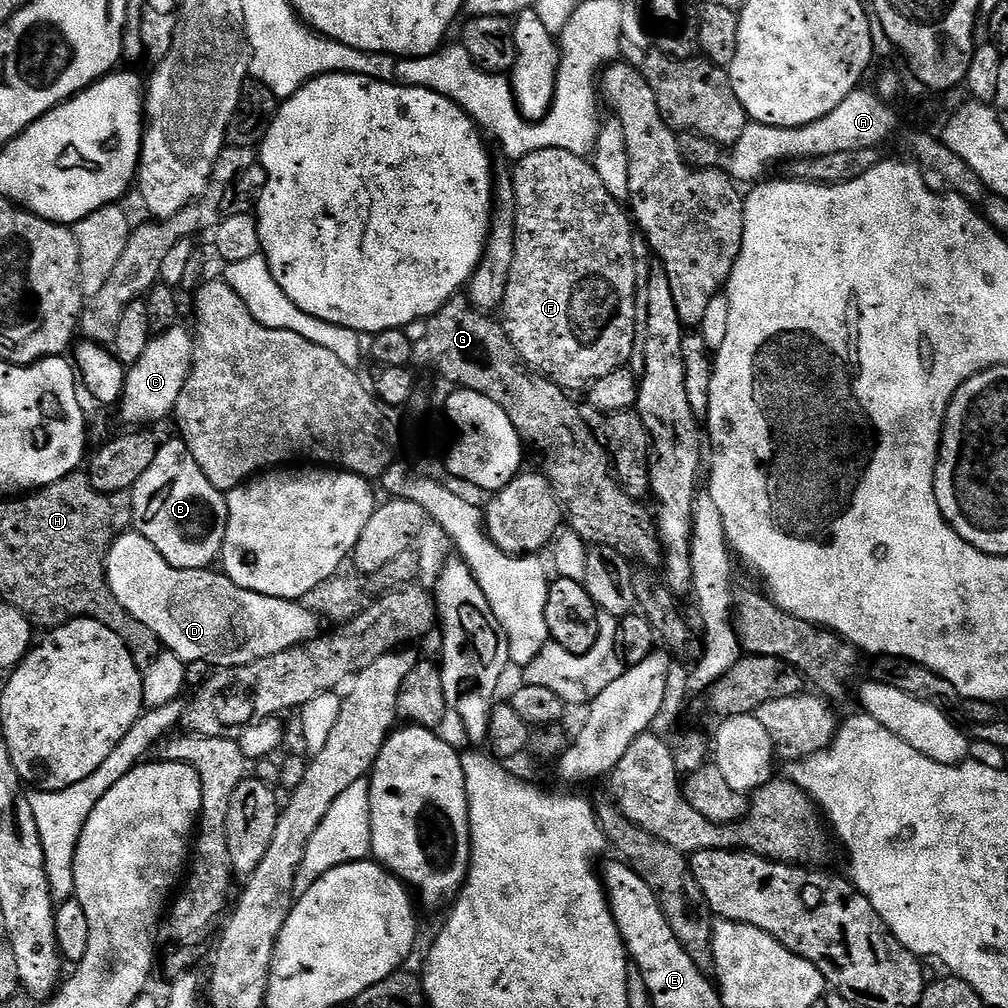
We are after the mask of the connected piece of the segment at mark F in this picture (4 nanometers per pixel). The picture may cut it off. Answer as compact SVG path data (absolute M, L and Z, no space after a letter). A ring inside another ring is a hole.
M561 148L534 150L523 156L521 160L515 161L512 185L516 199L516 237L514 238L514 266L510 266L510 278L502 305L504 333L508 335L514 350L529 368L535 370L541 377L560 385L569 393L575 394L579 388L587 389L598 378L625 367L631 358L631 348L634 346L638 329L638 321L635 318L634 253L631 246L634 224L625 205L615 200L610 190L606 190L606 186L602 186L601 179L595 173L595 166L585 157L570 154Z

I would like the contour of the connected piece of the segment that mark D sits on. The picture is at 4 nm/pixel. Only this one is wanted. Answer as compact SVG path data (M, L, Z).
M125 530L113 539L104 557L104 579L106 587L129 614L148 629L157 641L165 645L167 651L179 656L185 662L196 664L216 664L217 669L233 668L278 654L282 650L314 640L318 635L318 616L294 600L279 600L250 590L234 586L223 571L212 572L208 568L175 568L142 538L135 530Z

